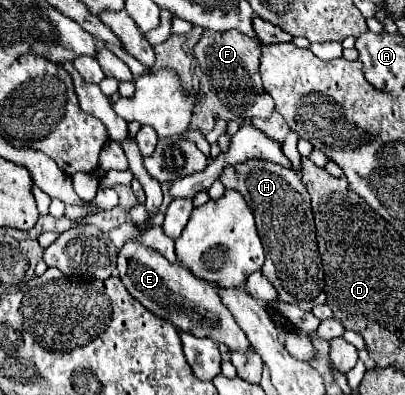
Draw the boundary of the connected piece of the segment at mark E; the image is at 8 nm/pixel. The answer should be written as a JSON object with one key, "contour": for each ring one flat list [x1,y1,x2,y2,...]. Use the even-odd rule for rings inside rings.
{"contour":[[130,239,118,251,118,273,124,287,136,301,164,321,170,321,178,331,194,337,208,337,216,343,228,345,232,351,246,351,250,347,244,331,222,305,218,291,208,281,194,277,180,261,170,263,160,253,154,253,154,249,146,249,140,241]]}

